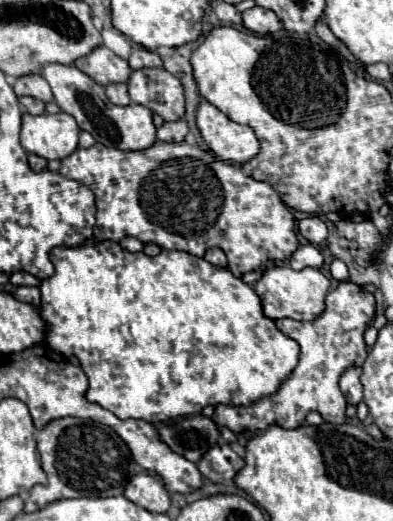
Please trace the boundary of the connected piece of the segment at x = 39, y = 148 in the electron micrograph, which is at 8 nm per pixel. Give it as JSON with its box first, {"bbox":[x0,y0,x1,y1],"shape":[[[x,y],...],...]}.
{"bbox":[20,112,78,160],"shape":[[[58,112],[54,116],[24,114],[20,142],[30,154],[46,160],[62,160],[78,148],[78,132],[74,118],[66,112]]]}

